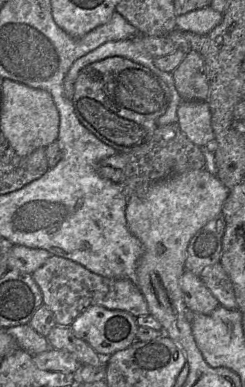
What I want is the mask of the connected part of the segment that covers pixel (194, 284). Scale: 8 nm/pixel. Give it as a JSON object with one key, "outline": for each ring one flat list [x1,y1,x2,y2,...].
{"outline":[[184,270,180,287,186,307,190,312,210,314,219,306,218,300,203,283,201,278,189,270]]}

